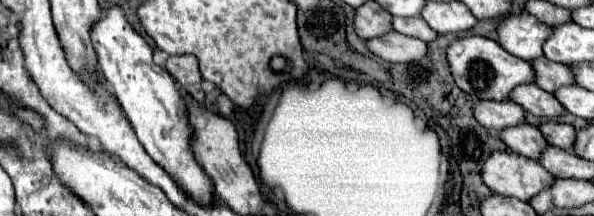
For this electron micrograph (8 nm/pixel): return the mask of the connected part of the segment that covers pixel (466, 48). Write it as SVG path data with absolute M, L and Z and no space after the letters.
M468 36L450 44L448 64L454 76L454 82L476 100L504 102L504 100L510 100L510 92L516 86L536 82L536 72L532 70L530 62L512 56L496 40L490 40L484 36Z

